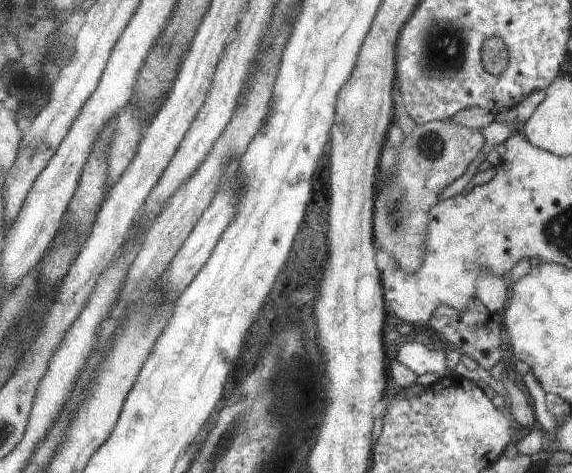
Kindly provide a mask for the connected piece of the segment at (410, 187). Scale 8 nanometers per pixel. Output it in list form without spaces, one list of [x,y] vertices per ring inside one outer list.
[[[429,121],[417,125],[398,148],[394,177],[389,184],[377,183],[375,229],[378,247],[385,256],[395,259],[408,273],[414,273],[424,259],[425,235],[428,233],[428,212],[437,204],[437,196],[467,166],[483,148],[479,130],[453,126],[446,121]]]

